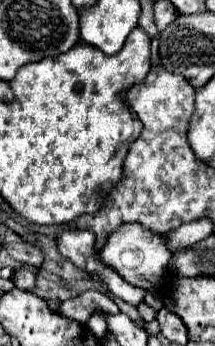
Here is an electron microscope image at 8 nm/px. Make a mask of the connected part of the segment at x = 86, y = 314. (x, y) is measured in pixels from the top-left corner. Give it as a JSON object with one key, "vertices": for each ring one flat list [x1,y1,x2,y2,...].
{"vertices":[[94,289,78,295,76,299,62,301,58,305,58,313,66,315,74,321,80,321,80,323,86,323,90,319,90,315,96,313,96,311,120,313,120,307,108,295,102,295,100,291,94,291]]}

